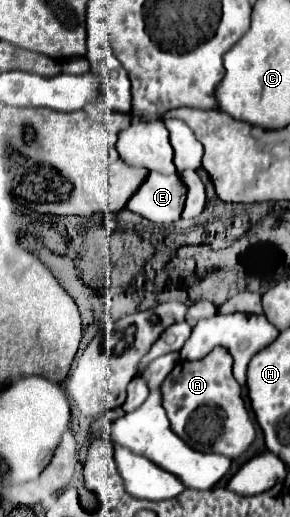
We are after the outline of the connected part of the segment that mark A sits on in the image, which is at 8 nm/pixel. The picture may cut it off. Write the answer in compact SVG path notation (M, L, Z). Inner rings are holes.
M217 346L203 360L179 362L175 370L165 378L161 392L163 392L163 408L171 422L171 430L185 444L189 444L199 452L223 454L235 460L241 454L245 454L247 448L255 442L255 426L241 398L241 386L233 378L231 366L233 358L229 350ZM207 406L211 406L211 410L215 412L215 420L197 416L197 412Z

